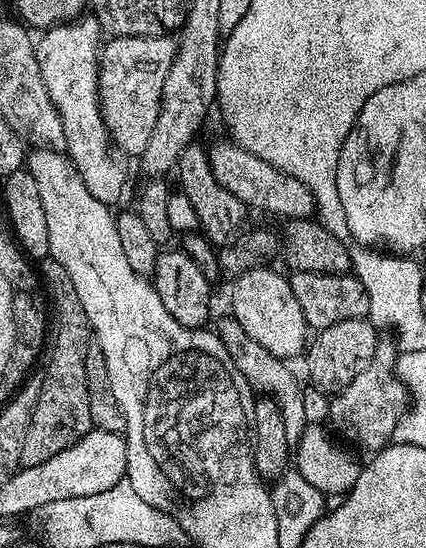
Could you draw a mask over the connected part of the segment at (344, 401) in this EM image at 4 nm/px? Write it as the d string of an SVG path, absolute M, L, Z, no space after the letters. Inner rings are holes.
M379 340L372 363L348 383L339 393L333 394L330 402L331 426L338 428L337 436L351 446L377 451L391 444L396 425L408 410L408 394L402 381L395 373L396 345L393 340Z

